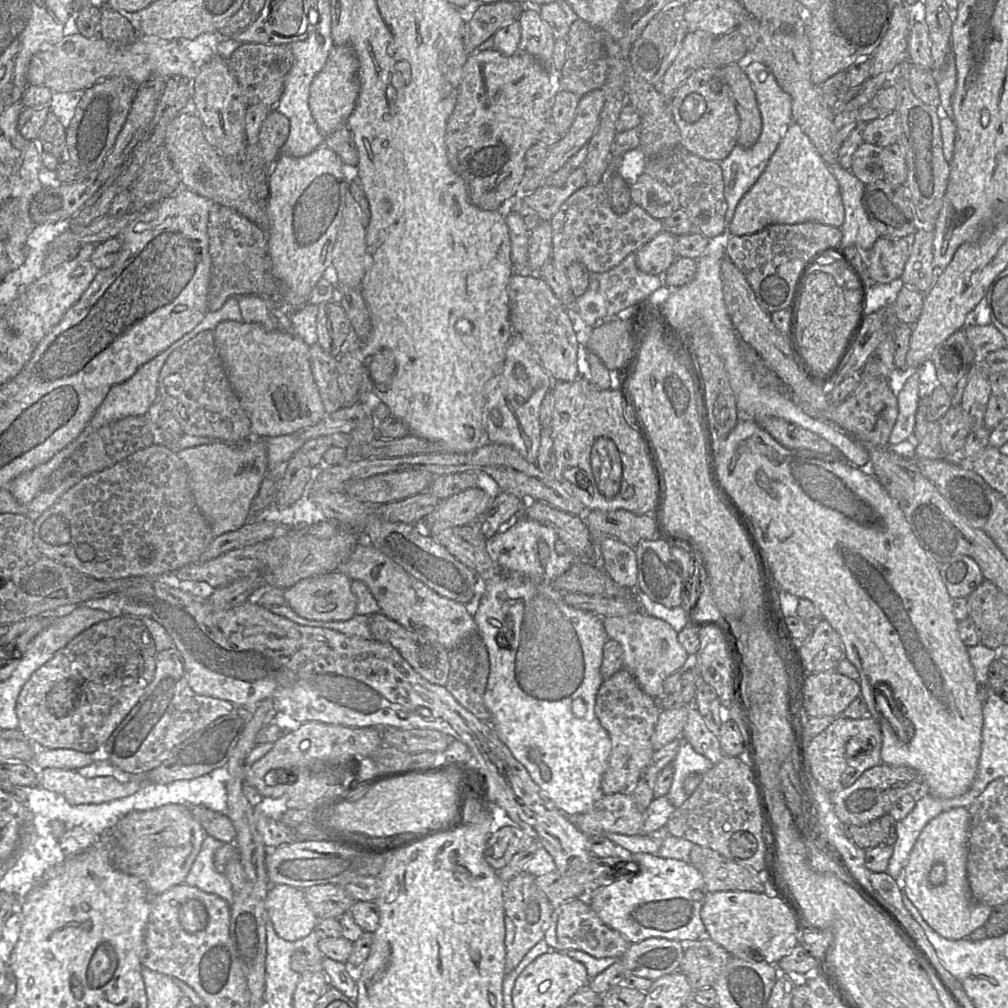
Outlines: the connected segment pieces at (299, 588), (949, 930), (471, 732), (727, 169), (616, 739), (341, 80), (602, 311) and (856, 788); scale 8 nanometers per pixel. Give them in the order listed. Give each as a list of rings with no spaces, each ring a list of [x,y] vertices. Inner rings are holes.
[[[333,571],[299,581],[284,592],[284,599],[301,617],[320,621],[346,621],[356,614],[357,598],[351,589],[352,580]]]
[[[956,807],[940,813],[921,831],[906,863],[901,880],[902,892],[918,909],[928,925],[949,940],[967,938],[974,930],[984,927],[993,908],[976,902],[967,878],[970,813],[965,807]],[[942,863],[946,869],[943,885],[933,886],[929,880],[931,868]]]
[[[157,579],[143,581],[119,595],[123,615],[151,617],[164,626],[183,657],[187,681],[196,693],[227,700],[234,705],[272,699],[279,714],[302,724],[318,721],[348,727],[429,728],[442,732],[468,746],[472,767],[487,789],[487,803],[504,809],[526,836],[543,846],[555,862],[555,871],[566,873],[594,856],[590,850],[591,836],[579,830],[546,796],[500,740],[491,723],[480,720],[464,708],[445,686],[424,679],[391,645],[328,628],[299,625],[251,599],[229,610],[216,610],[207,599],[195,597]]]
[[[746,60],[743,63],[743,69],[756,95],[762,118],[762,129],[757,142],[752,147],[744,148],[737,144],[729,155],[719,162],[724,182],[724,197],[727,203],[727,210],[725,213],[727,231],[738,202],[758,180],[778,147],[787,128],[793,122],[791,97],[778,85],[771,70],[763,63],[753,60]]]
[[[626,668],[603,681],[596,696],[595,714],[611,741],[608,766],[601,780],[604,794],[631,791],[636,785],[655,751],[651,735],[661,711]]]
[[[333,45],[323,69],[314,77],[309,93],[309,107],[319,131],[327,136],[346,124],[359,93],[358,59],[349,46]]]
[[[630,253],[624,260],[612,269],[602,272],[590,272],[589,286],[586,292],[576,297],[574,311],[589,326],[598,327],[616,316],[628,307],[648,297],[662,285],[662,276],[642,272],[636,265],[636,253]]]
[[[880,763],[863,772],[852,785],[833,793],[832,804],[841,823],[863,826],[888,814],[891,807],[903,796],[910,795],[919,800],[927,794],[929,787],[916,769]]]

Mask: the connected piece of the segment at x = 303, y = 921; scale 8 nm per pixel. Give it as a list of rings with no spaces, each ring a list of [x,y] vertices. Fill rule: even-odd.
[[[271,885],[265,900],[265,908],[276,933],[288,941],[296,941],[308,936],[319,922],[319,918],[306,901],[304,891],[290,885]]]

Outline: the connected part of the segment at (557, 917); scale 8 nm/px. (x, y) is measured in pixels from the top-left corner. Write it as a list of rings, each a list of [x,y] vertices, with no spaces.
[[[573,898],[554,908],[544,938],[552,950],[580,950],[595,958],[620,958],[631,944],[622,934],[607,926],[600,919],[586,898]]]

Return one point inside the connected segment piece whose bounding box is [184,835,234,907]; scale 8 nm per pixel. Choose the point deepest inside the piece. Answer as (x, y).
(203, 874)

